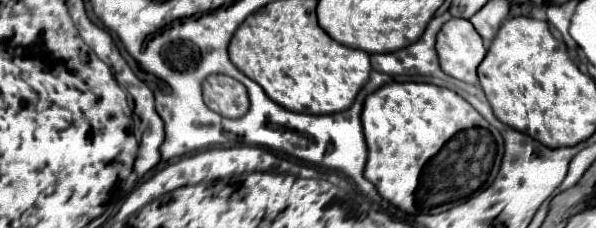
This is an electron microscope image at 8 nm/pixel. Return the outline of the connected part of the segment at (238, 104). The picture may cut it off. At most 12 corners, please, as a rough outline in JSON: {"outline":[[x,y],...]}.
{"outline":[[225,74],[207,76],[203,102],[225,118],[249,110],[247,88]]}

